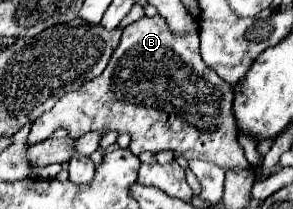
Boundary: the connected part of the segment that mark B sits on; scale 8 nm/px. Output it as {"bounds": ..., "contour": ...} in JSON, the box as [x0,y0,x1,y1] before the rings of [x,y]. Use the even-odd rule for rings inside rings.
{"bounds":[27,16,253,170],"contour":[[[143,16],[141,20],[129,24],[123,30],[121,42],[115,48],[107,68],[101,76],[85,82],[79,90],[67,92],[49,112],[45,112],[41,118],[37,118],[31,126],[27,144],[37,144],[47,140],[57,128],[65,128],[71,138],[79,138],[87,132],[99,132],[107,134],[111,130],[127,132],[131,136],[129,150],[133,154],[141,154],[145,150],[157,154],[161,150],[171,150],[177,156],[183,156],[187,160],[207,160],[213,162],[225,170],[239,170],[239,168],[253,168],[239,142],[235,140],[237,124],[235,116],[231,112],[233,106],[233,90],[231,86],[217,76],[217,72],[211,72],[207,64],[203,64],[199,54],[199,34],[189,32],[187,36],[175,36],[169,28],[163,16]]]}

